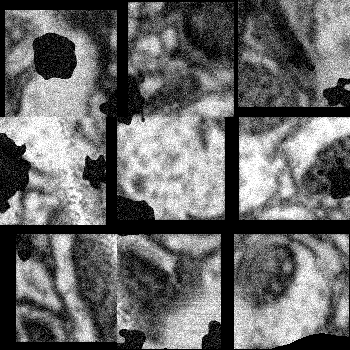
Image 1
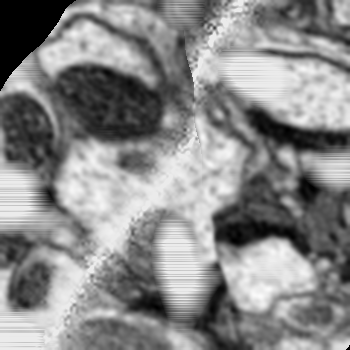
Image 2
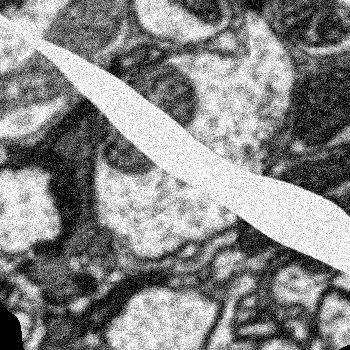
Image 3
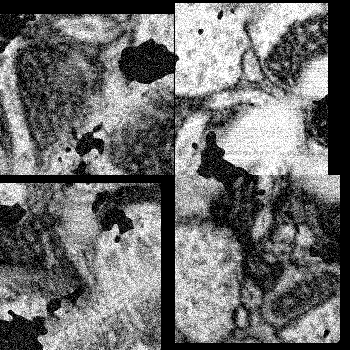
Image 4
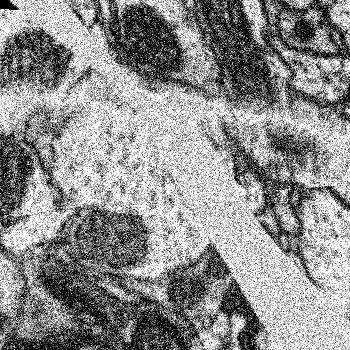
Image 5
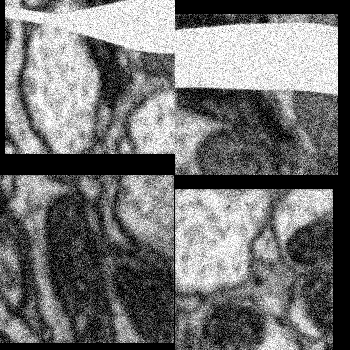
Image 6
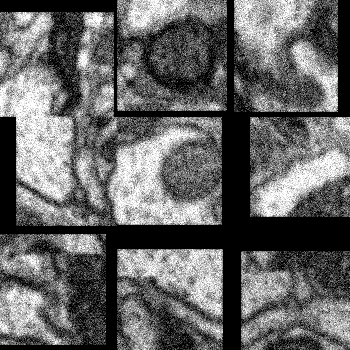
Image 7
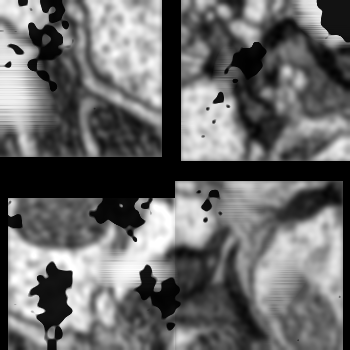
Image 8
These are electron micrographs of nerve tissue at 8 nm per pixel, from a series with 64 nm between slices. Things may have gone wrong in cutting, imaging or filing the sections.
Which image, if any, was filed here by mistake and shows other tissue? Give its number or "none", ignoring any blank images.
none

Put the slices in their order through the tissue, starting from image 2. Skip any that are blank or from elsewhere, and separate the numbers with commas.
2, 3, 6, 8, 4, 1, 5, 7

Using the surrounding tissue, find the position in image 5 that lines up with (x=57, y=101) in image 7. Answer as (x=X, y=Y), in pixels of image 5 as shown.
(x=260, y=335)

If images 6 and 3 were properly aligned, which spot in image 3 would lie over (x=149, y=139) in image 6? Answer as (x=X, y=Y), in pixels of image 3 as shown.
(x=174, y=230)

